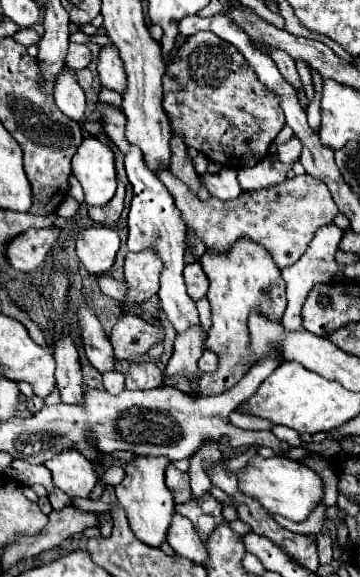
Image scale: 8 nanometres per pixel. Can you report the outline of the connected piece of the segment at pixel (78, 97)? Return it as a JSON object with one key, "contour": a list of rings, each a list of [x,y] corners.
{"contour":[[[63,68],[55,84],[55,104],[65,116],[69,116],[75,122],[81,122],[85,112],[85,94],[77,84],[75,74],[77,72],[71,68]]]}

